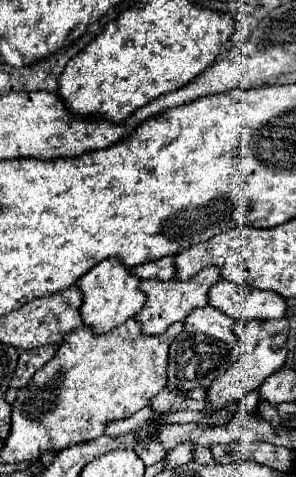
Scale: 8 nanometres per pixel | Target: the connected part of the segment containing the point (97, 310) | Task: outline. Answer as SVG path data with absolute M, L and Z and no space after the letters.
M109 257L109 259L103 259L101 263L97 263L79 281L79 287L83 291L81 317L83 317L85 325L89 325L95 333L107 333L107 331L115 329L117 325L125 323L129 317L135 317L137 311L141 311L141 307L145 305L145 293L141 293L139 283L141 283L141 279L137 275L133 275L121 263L121 259Z

